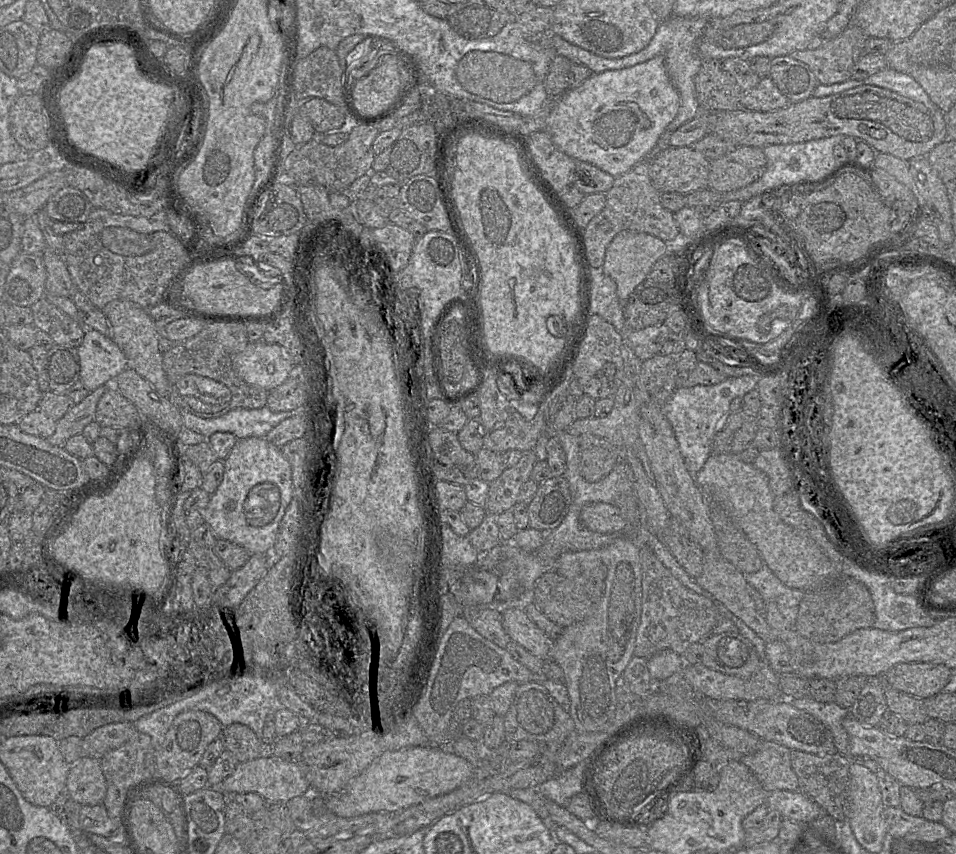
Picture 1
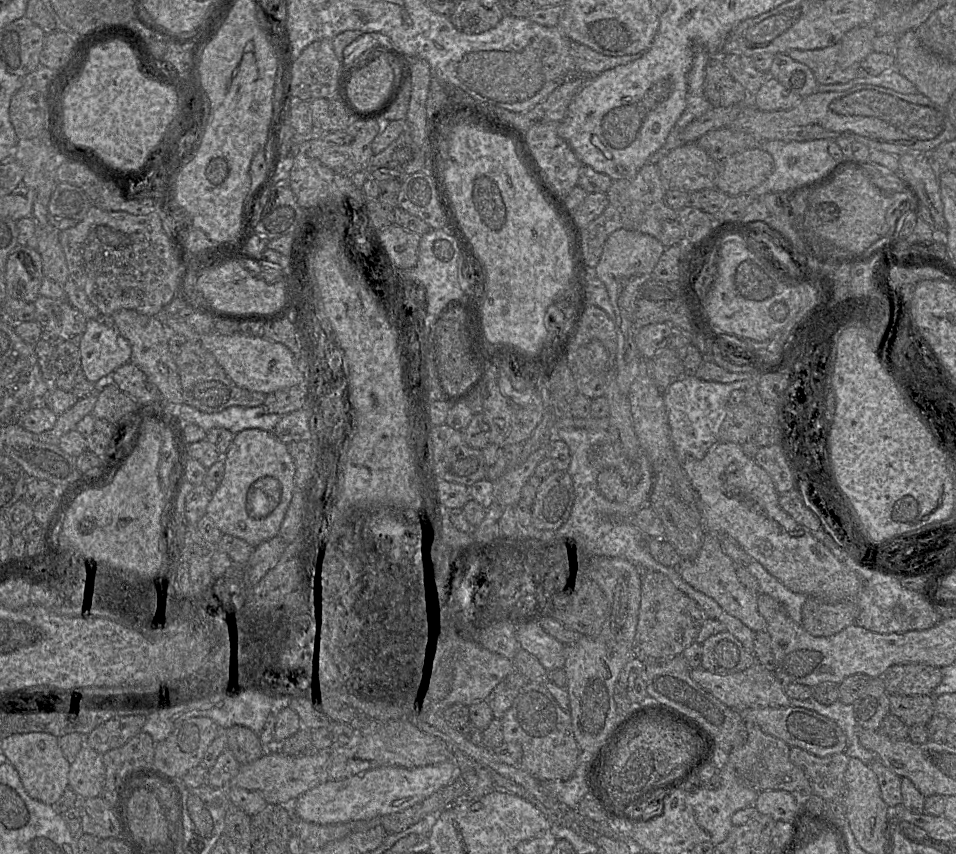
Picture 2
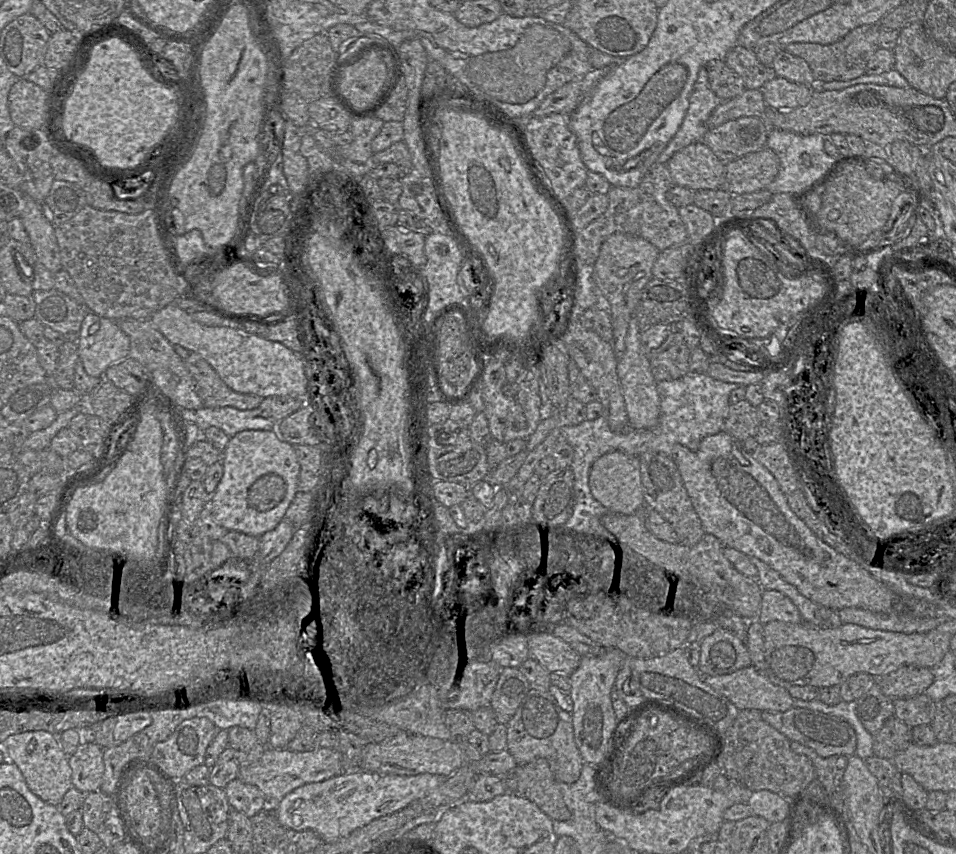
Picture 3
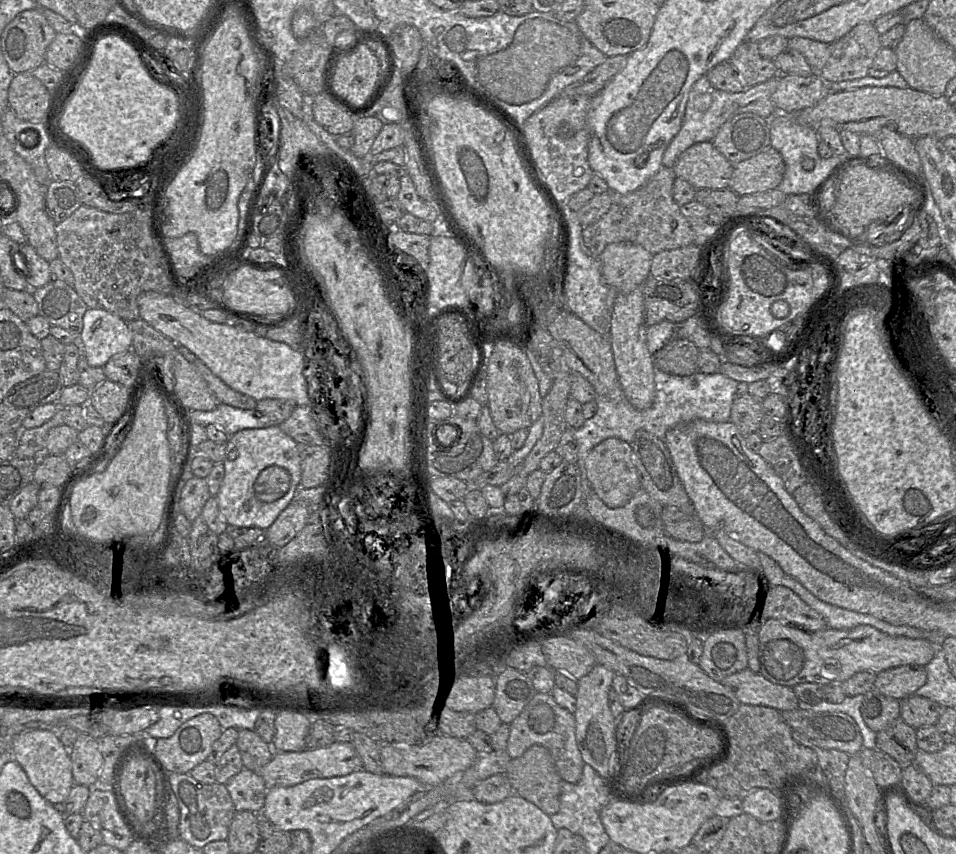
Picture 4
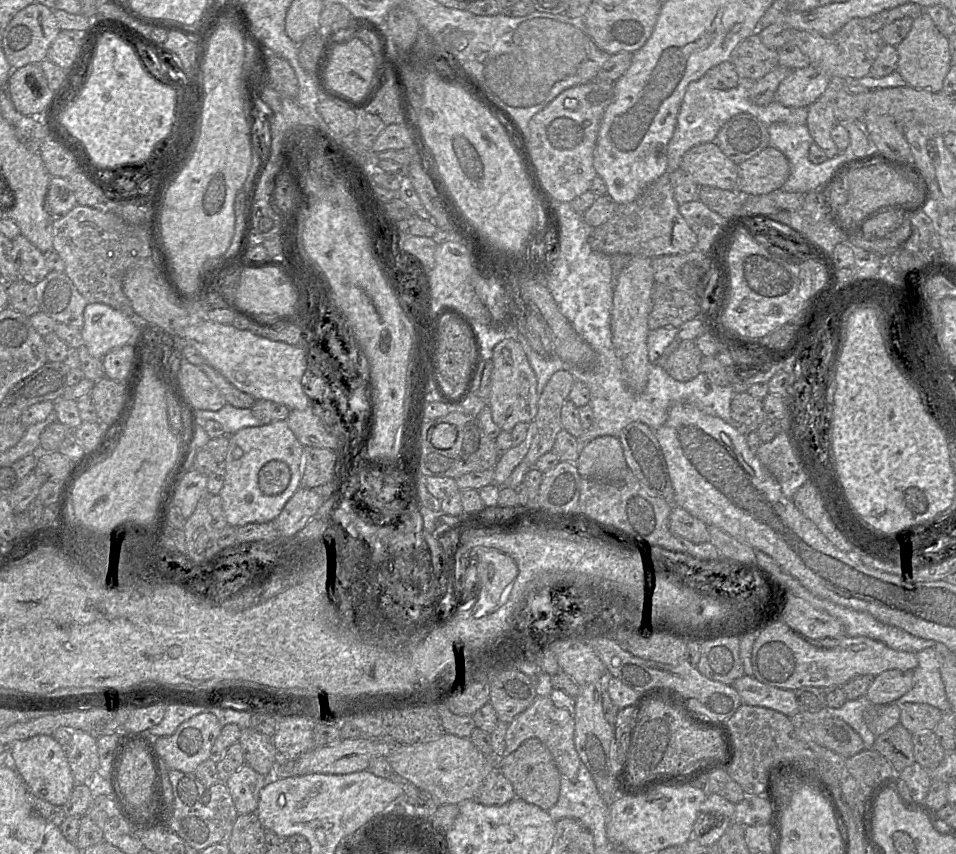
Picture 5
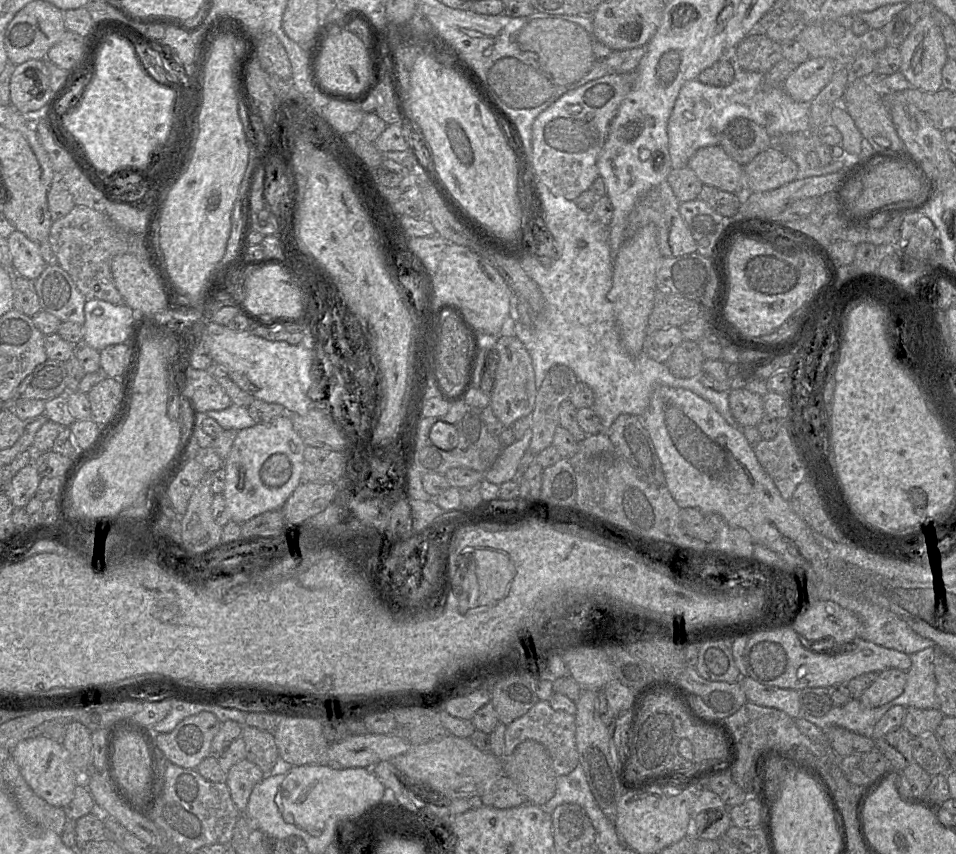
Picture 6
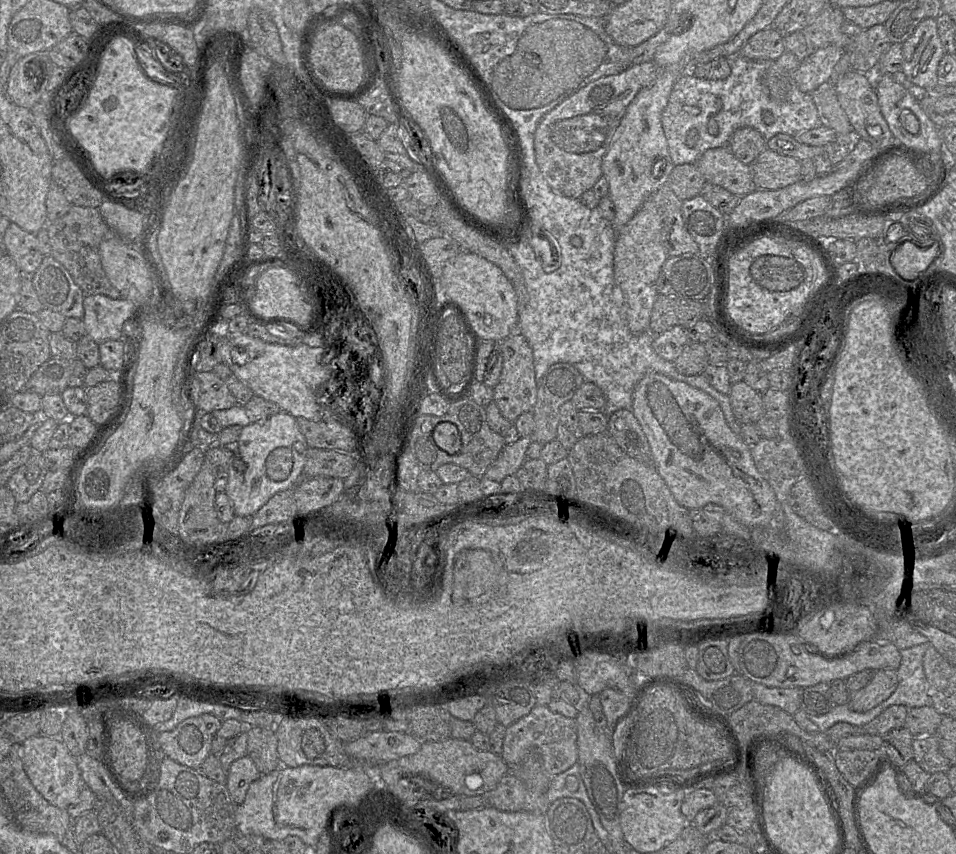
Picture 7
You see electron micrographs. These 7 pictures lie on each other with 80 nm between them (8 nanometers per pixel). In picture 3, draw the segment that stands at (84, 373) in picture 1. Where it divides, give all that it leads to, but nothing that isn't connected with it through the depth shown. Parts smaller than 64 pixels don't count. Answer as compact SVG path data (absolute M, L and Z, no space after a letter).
M88 311L82 321L77 346L86 373L103 377L109 366L129 356L130 338L117 321Z

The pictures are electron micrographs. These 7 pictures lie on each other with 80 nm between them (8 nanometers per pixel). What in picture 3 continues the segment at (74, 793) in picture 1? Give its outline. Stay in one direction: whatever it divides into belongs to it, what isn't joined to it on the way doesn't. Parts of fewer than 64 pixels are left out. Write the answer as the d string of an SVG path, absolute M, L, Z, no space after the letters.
M84 739L69 756L72 785L83 793L99 790L104 773L103 748Z

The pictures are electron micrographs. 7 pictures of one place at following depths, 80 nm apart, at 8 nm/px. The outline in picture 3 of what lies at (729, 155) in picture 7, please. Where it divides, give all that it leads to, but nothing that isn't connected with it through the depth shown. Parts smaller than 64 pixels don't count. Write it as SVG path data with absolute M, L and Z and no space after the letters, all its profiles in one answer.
M697 141L676 152L666 163L673 185L693 191L724 186L726 163L703 141Z

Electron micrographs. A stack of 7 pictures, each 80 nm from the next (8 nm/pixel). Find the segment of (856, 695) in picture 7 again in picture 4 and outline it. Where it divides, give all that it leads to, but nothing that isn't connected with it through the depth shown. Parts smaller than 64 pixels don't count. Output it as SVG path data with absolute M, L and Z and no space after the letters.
M899 666L876 674L873 688L886 697L900 701L914 695L926 681L924 666Z

